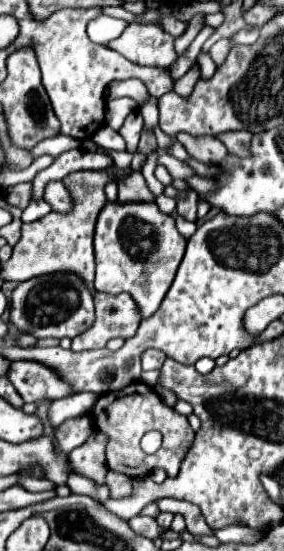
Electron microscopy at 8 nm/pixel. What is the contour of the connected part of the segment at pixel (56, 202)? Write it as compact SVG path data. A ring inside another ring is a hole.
M50 181L50 183L46 183L42 199L46 203L50 203L54 211L62 211L64 213L64 211L68 211L68 207L72 207L72 203L68 199L68 191L62 185L62 181Z

